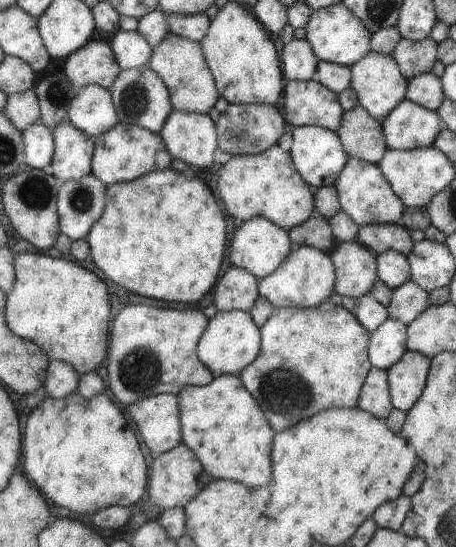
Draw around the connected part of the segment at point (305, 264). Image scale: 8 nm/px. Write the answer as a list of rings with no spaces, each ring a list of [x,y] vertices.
[[[301,245],[293,246],[291,254],[275,273],[258,279],[258,291],[274,307],[316,307],[329,300],[333,294],[336,266],[331,264],[329,253],[318,248]]]

